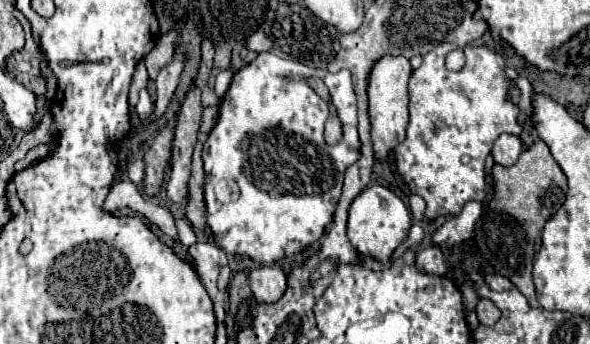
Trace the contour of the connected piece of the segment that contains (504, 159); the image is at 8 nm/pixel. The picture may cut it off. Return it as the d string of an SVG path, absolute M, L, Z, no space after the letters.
M501 135L495 145L493 145L493 159L497 165L503 165L503 167L511 167L517 163L519 155L523 151L523 143L517 135Z

